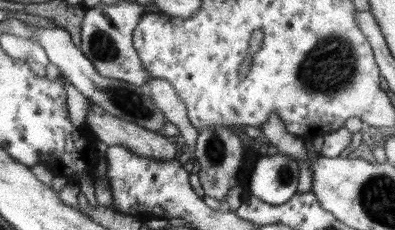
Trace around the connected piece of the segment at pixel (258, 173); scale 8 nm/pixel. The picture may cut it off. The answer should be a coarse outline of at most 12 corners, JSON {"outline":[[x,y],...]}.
{"outline":[[283,152],[261,156],[250,195],[271,205],[297,191],[299,163]]}

